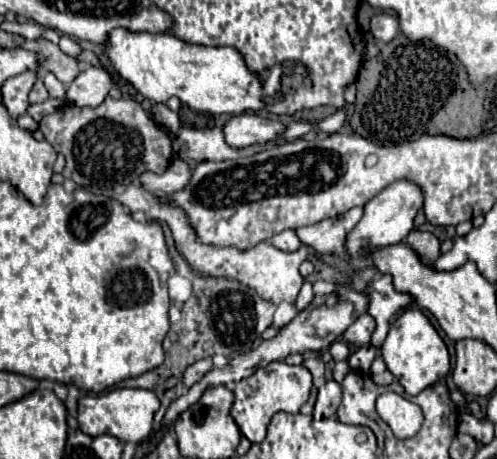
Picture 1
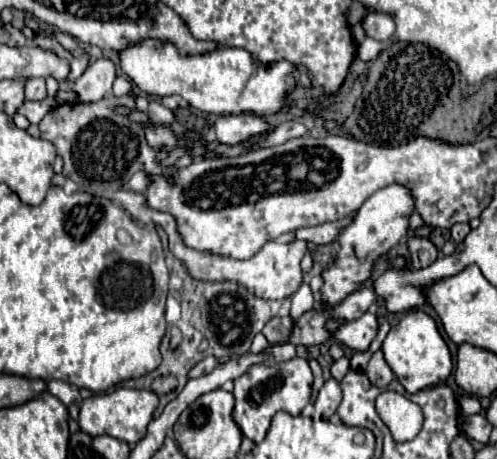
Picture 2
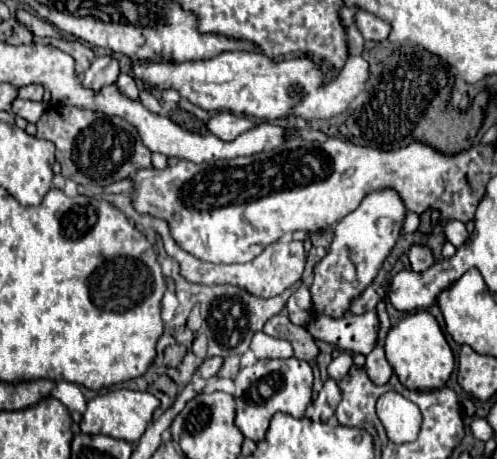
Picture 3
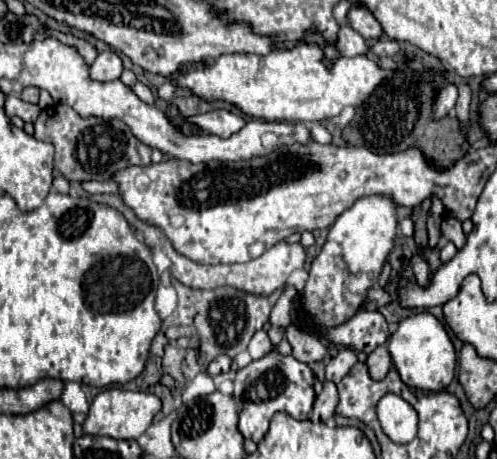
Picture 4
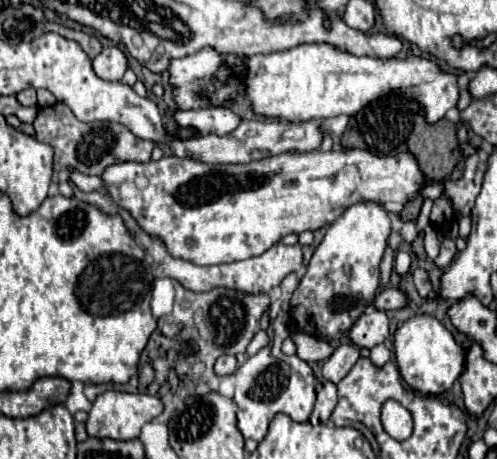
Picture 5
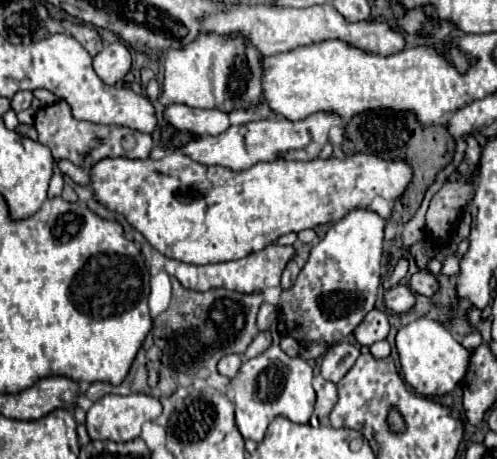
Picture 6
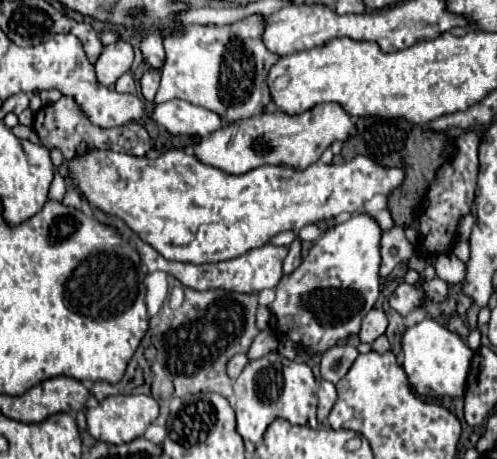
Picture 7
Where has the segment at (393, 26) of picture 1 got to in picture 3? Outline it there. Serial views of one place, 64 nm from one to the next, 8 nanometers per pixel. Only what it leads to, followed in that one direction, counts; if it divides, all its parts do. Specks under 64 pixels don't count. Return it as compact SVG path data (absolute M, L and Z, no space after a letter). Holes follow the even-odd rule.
M358 10L354 14L354 22L356 22L360 34L364 36L364 40L376 40L378 42L378 40L386 40L390 34L390 24L386 24L384 20L376 18L370 12Z

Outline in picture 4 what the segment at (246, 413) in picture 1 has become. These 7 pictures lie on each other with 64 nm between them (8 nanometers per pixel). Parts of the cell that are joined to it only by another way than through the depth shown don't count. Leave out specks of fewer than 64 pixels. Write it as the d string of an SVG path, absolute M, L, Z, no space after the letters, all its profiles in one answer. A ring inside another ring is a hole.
M272 350L238 370L234 378L234 402L238 402L240 410L238 428L242 436L260 442L268 432L270 418L276 412L286 412L296 420L306 420L314 404L314 374L308 364L298 362L294 356L282 356L280 352Z

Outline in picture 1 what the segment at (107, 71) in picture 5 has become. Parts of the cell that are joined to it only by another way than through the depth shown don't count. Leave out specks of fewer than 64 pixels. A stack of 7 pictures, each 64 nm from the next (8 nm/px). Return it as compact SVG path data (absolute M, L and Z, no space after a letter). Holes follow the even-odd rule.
M86 66L68 86L66 102L74 106L96 108L110 92L112 76L102 66Z

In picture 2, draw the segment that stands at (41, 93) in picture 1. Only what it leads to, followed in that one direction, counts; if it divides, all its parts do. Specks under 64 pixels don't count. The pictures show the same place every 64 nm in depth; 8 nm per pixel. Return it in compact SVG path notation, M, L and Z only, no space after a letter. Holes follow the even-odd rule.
M32 78L24 86L24 98L26 100L44 100L46 98L46 84L42 78Z

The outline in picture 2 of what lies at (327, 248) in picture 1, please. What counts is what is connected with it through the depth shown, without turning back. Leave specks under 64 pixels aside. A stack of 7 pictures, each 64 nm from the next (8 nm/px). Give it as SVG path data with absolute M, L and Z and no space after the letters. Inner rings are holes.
M350 214L348 218L340 220L340 222L326 222L320 226L312 226L312 228L300 228L296 230L296 238L298 240L306 240L306 242L314 242L314 244L328 244L334 242L338 232L352 220L354 214Z

